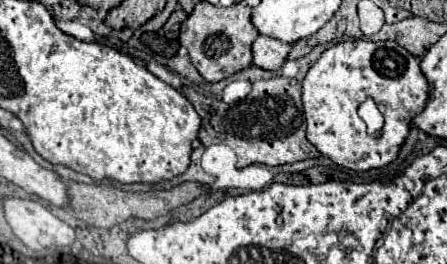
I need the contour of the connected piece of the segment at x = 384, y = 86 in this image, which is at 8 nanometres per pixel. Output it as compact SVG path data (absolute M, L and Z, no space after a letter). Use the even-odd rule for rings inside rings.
M345 40L327 48L303 78L303 108L307 118L307 140L335 164L351 170L371 170L387 166L397 158L405 142L411 120L425 108L429 84L419 68L419 58L397 42ZM371 96L383 100L385 126L379 134L367 134L359 118L359 104Z

